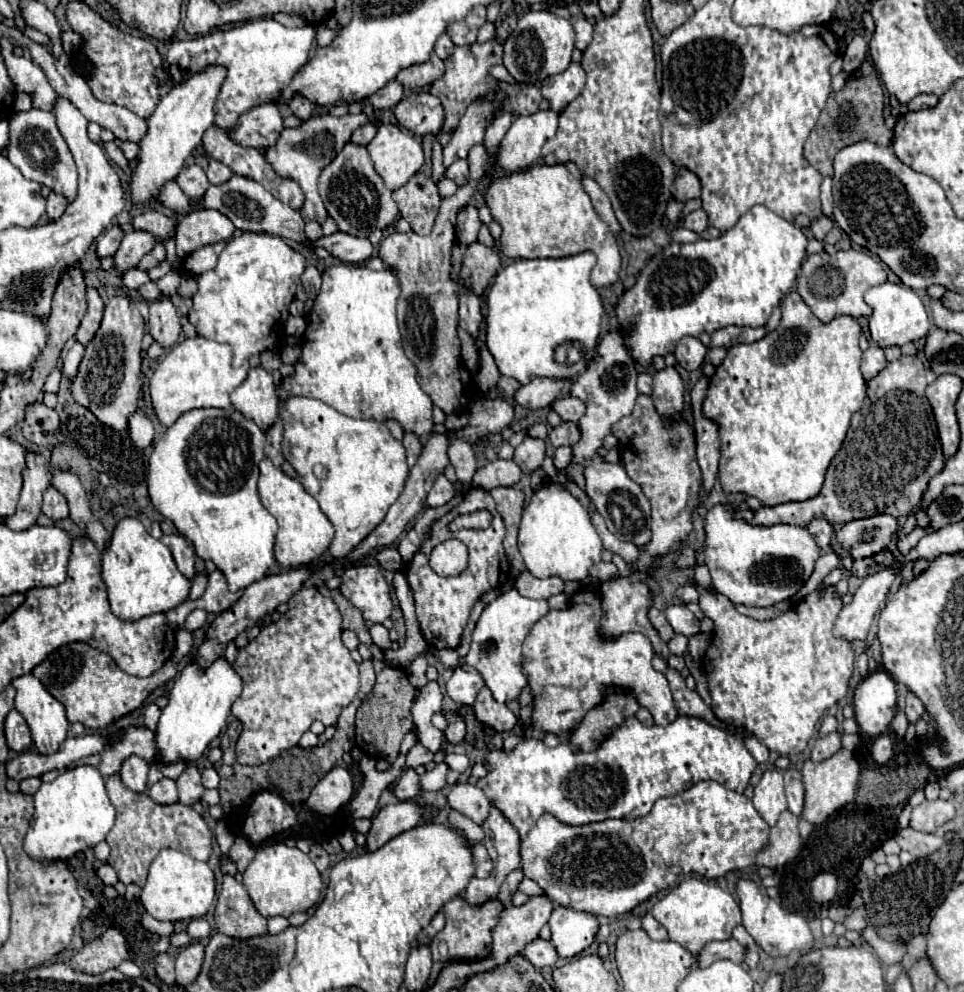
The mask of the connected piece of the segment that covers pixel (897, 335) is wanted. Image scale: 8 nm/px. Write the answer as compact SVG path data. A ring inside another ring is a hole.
M882 283L866 291L864 301L872 307L872 317L870 317L870 335L876 341L878 347L886 349L892 345L902 347L904 343L916 341L920 337L928 335L930 323L928 323L928 313L922 303L922 299L908 287L900 287L894 283Z

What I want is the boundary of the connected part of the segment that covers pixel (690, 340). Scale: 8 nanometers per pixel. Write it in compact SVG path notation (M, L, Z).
M684 337L680 339L680 343L676 345L676 361L686 369L686 371L696 371L702 367L704 357L706 357L706 347L700 343L700 339L696 337Z

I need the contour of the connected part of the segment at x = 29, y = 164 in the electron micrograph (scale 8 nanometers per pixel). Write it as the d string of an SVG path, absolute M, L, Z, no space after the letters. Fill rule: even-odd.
M30 109L26 113L16 113L10 119L10 143L6 147L6 157L10 159L12 165L20 169L20 173L26 179L32 179L48 187L50 191L64 195L68 201L76 197L76 163L50 111ZM48 167L52 167L52 171L46 171Z

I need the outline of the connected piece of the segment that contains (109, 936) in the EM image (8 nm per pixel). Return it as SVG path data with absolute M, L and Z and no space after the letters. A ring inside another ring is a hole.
M108 929L102 937L90 943L84 943L84 947L72 957L70 967L74 971L98 975L112 967L118 967L128 957L130 955L128 955L126 939L122 937L122 933L116 929Z

